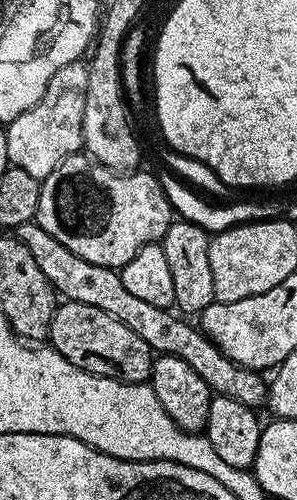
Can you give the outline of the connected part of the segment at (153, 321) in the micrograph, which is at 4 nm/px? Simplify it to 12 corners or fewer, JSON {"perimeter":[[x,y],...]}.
{"perimeter":[[36,220],[16,227],[65,301],[180,356],[215,395],[255,412],[268,382],[195,323],[124,288],[119,271],[68,252]]}

